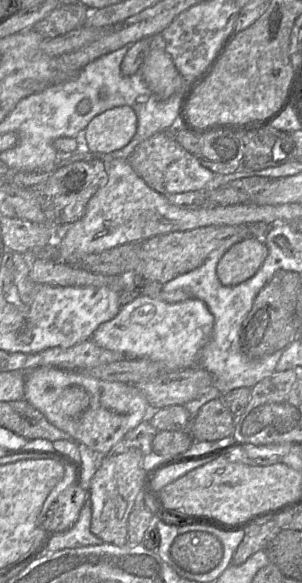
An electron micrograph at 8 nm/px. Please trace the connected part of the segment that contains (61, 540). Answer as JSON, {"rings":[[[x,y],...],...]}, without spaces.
{"rings":[[[84,474],[77,483],[87,490],[87,500],[83,505],[77,521],[68,530],[50,534],[46,553],[54,553],[67,548],[101,545],[104,542],[91,532],[92,508],[88,499],[91,474]]]}

